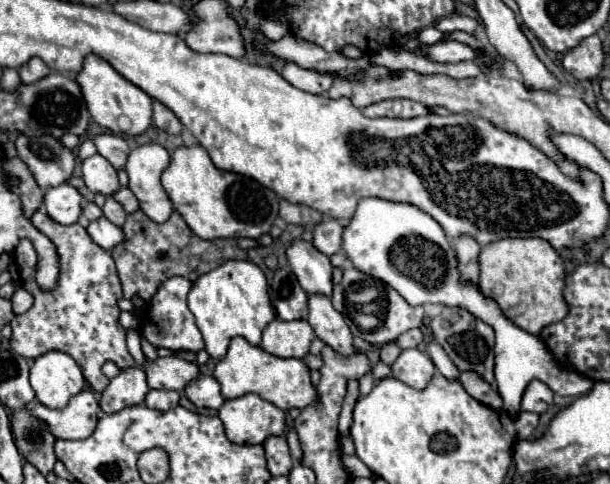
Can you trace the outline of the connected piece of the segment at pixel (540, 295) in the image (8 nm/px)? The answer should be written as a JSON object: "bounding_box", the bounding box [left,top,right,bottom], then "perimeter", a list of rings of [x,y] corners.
{"bounding_box":[479,237,569,335],"perimeter":[[[537,237],[529,239],[501,239],[481,247],[479,253],[479,289],[485,297],[493,299],[503,315],[517,327],[531,335],[539,335],[549,323],[561,321],[569,307],[563,299],[565,267],[557,251]]]}

